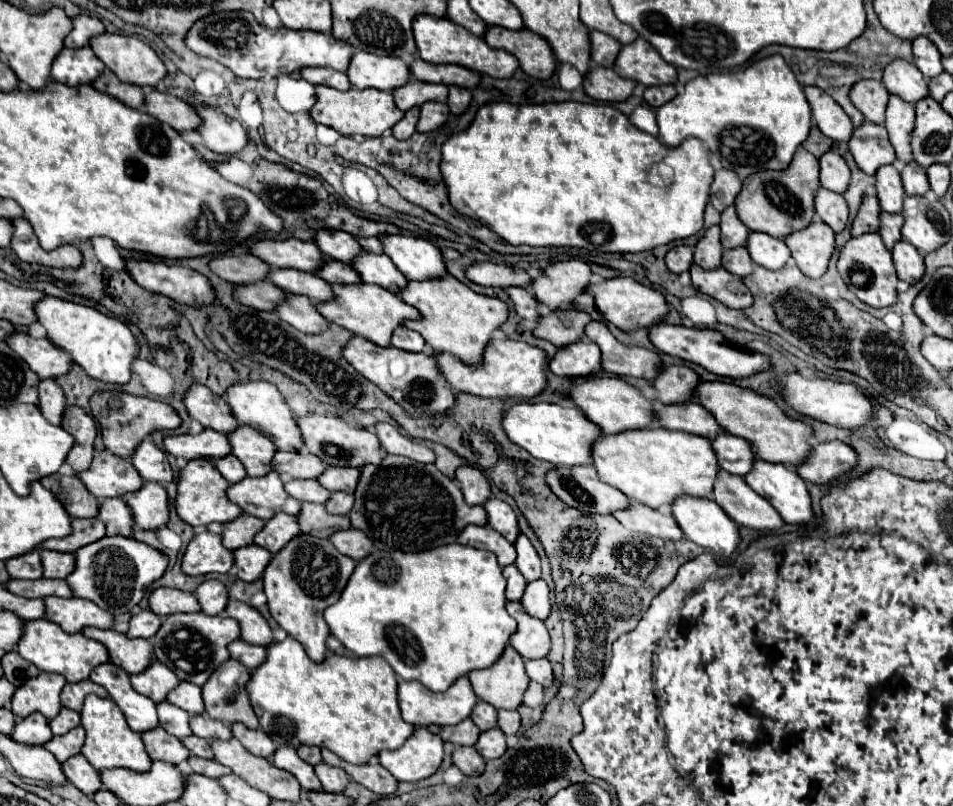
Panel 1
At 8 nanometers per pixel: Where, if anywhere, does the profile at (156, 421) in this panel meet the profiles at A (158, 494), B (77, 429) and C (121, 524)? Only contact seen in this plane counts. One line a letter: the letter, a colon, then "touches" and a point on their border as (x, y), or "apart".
A: apart
B: touches (94, 421)
C: apart

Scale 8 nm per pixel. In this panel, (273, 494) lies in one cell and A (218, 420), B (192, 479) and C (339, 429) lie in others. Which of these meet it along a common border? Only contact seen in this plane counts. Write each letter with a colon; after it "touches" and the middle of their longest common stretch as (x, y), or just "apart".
A: apart
B: touches (231, 500)
C: apart

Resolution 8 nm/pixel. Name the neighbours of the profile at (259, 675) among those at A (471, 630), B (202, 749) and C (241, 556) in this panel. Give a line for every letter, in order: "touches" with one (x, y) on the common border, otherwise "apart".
A: touches (379, 656)
B: apart
C: apart

